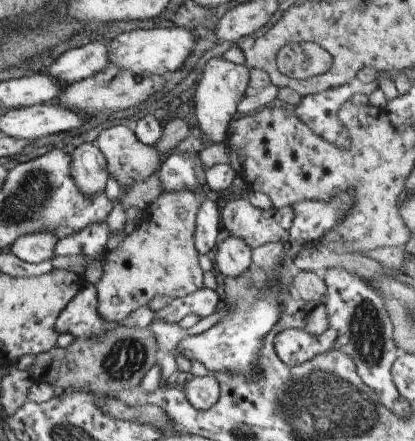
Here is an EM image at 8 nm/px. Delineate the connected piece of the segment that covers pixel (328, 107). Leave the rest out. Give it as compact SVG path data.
M379 77L369 83L364 83L358 78L351 79L344 85L340 84L317 94L303 96L292 113L300 117L314 133L321 135L326 141L347 148L350 140L342 120L337 115L338 110L354 93L370 95L376 91L379 88L378 83Z

